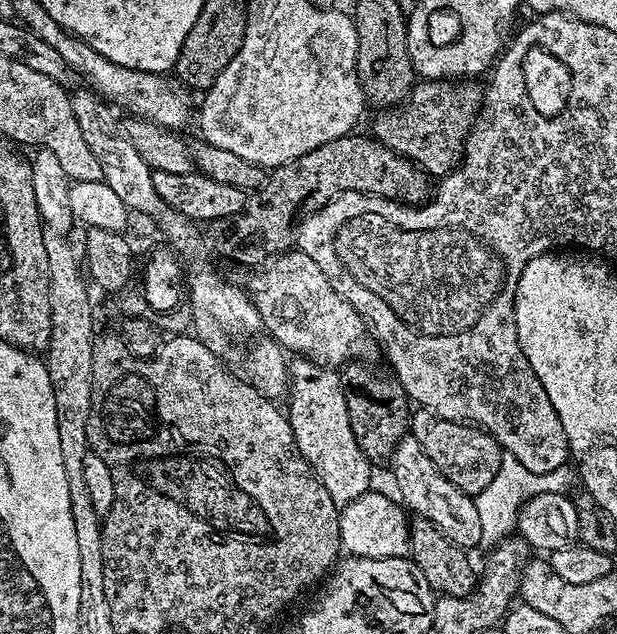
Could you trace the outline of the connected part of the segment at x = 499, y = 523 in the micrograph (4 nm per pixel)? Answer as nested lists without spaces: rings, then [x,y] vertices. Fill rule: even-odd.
[[[503,451],[500,469],[492,483],[486,486],[474,499],[476,512],[480,519],[481,545],[491,548],[502,543],[517,527],[518,511],[527,501],[540,493],[560,493],[565,495],[571,491],[570,486],[576,482],[576,472],[571,465],[557,467],[547,475],[536,475],[525,469],[519,459],[511,452]]]

